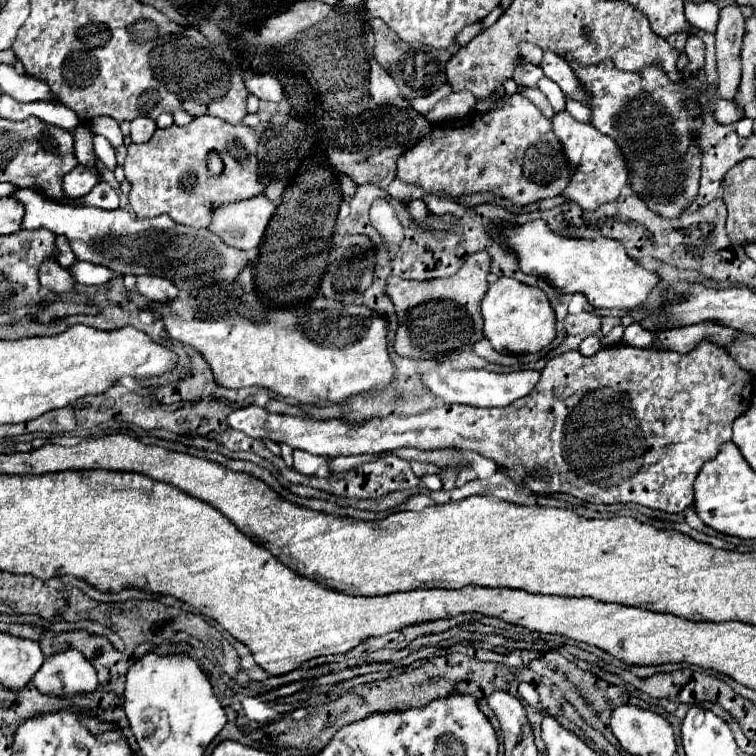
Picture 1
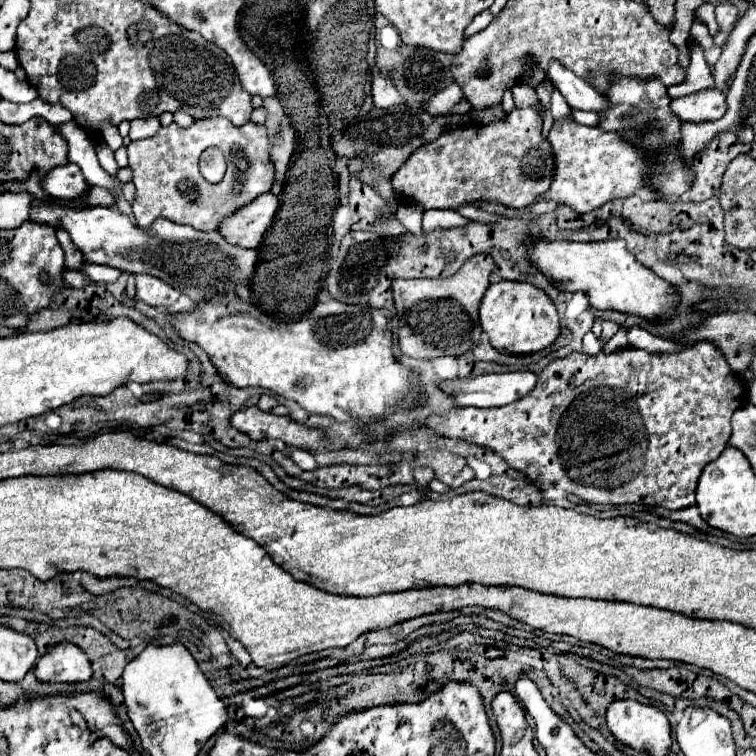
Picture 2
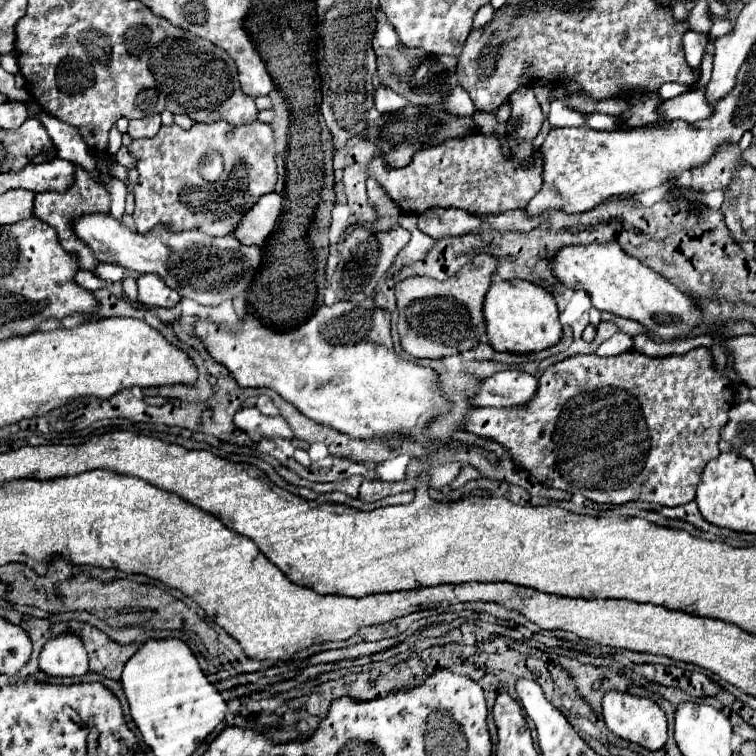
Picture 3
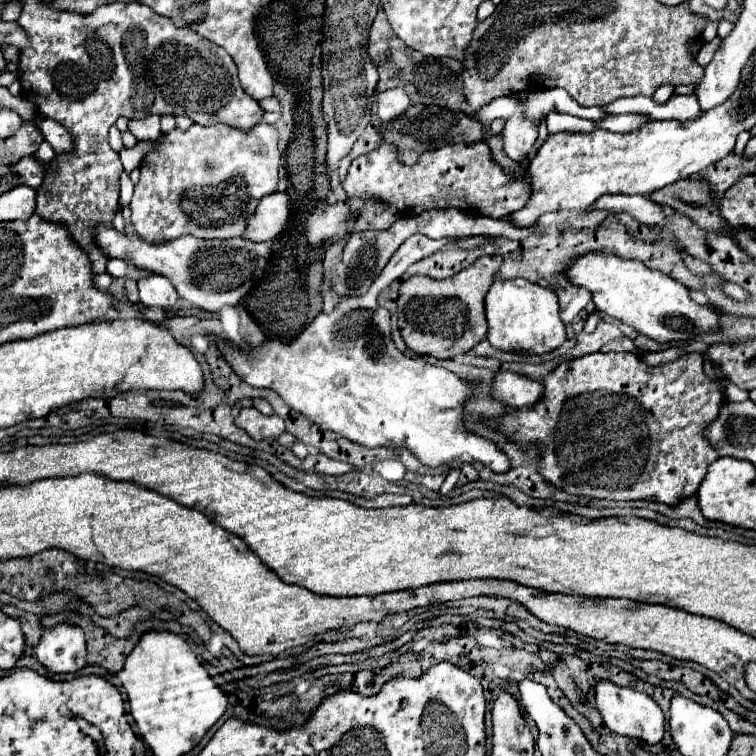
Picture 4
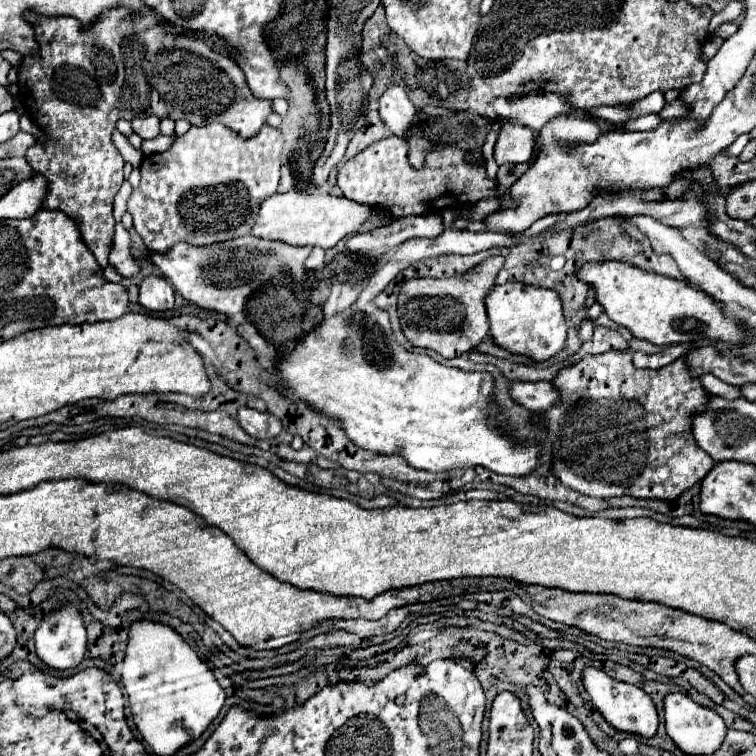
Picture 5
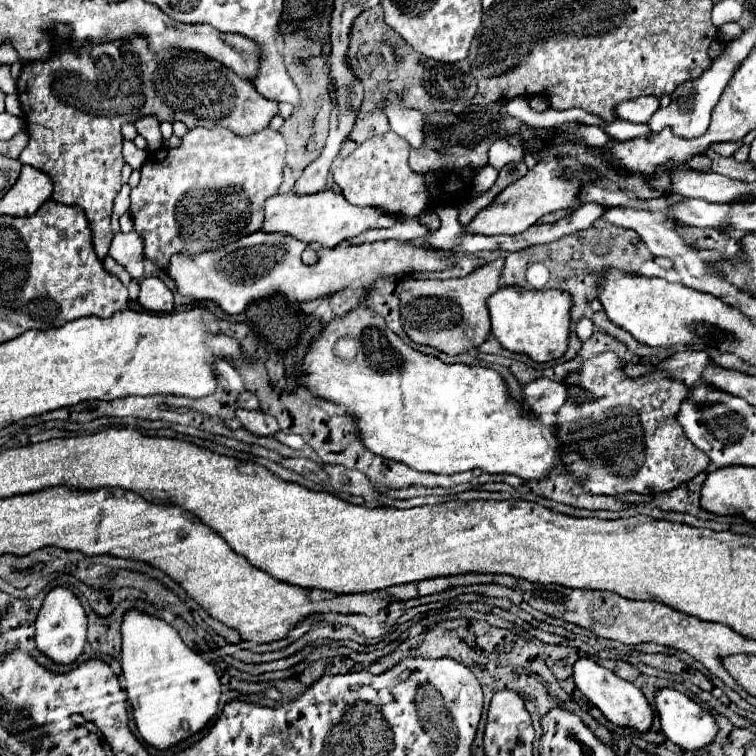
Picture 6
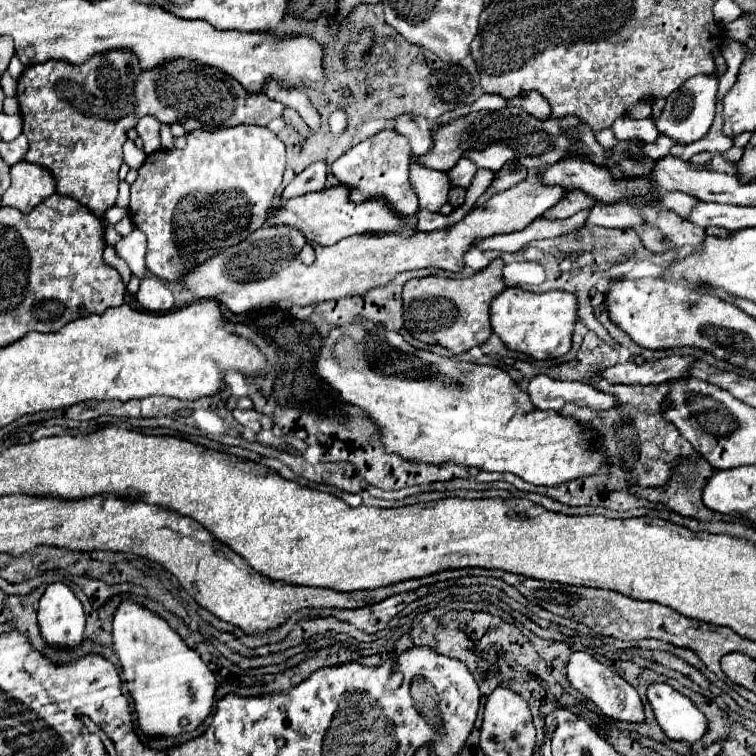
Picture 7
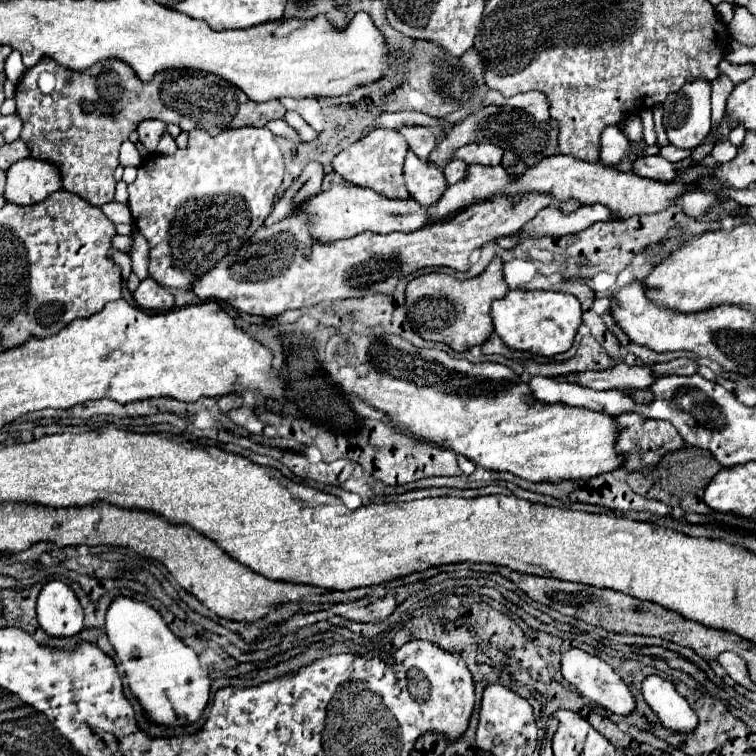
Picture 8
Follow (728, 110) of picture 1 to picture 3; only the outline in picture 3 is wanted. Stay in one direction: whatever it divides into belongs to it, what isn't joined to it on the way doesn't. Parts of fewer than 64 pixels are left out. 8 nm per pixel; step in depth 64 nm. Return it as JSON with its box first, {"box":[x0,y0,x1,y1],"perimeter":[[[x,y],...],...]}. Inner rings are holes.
{"box":[658,88,714,122],"perimeter":[[[706,88],[702,90],[692,90],[688,94],[670,98],[666,102],[662,102],[662,106],[658,108],[660,114],[668,120],[688,120],[688,122],[696,122],[700,118],[708,118],[714,114],[714,104],[706,102]]]}

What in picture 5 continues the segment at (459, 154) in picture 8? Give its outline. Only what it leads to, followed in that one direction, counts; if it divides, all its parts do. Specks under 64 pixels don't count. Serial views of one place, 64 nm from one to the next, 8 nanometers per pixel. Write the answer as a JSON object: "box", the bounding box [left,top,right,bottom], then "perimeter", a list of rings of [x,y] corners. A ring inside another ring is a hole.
{"box":[494,124,534,164],"perimeter":[[[504,124],[502,132],[498,136],[494,158],[498,164],[504,162],[528,162],[532,156],[534,146],[534,130],[522,124]]]}

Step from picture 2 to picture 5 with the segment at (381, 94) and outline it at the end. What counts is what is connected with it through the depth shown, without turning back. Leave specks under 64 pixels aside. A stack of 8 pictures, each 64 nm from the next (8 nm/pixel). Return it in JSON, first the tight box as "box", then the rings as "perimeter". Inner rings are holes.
{"box":[378,86,416,136],"perimeter":[[[392,86],[380,96],[378,114],[380,114],[382,122],[396,136],[404,136],[408,132],[408,124],[410,124],[414,112],[416,112],[416,108],[408,100],[408,92],[402,86]]]}

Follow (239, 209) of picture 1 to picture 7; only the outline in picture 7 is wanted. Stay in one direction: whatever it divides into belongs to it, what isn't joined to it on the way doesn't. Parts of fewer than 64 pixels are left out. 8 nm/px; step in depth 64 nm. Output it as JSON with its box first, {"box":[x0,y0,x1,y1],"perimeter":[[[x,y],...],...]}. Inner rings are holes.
{"box":[268,186,416,246],"perimeter":[[[344,186],[326,188],[322,192],[280,200],[278,206],[268,210],[270,226],[292,226],[300,230],[308,242],[318,242],[322,246],[332,246],[342,238],[364,234],[364,232],[394,232],[400,224],[416,224],[416,216],[400,216],[384,204],[384,200],[368,200],[368,204],[352,204],[348,200],[348,190]]]}

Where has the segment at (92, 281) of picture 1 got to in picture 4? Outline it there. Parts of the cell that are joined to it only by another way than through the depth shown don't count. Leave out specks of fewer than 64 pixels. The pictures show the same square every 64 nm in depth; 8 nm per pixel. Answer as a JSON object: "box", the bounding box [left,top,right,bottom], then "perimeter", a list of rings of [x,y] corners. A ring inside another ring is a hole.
{"box":[106,260,128,278],"perimeter":[[[108,260],[106,264],[106,272],[112,276],[112,278],[122,278],[126,276],[126,268],[128,264],[124,260]]]}

